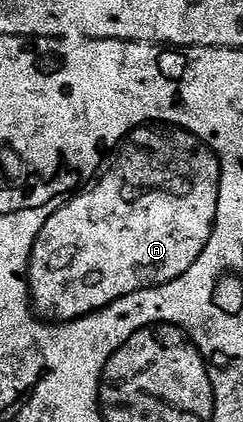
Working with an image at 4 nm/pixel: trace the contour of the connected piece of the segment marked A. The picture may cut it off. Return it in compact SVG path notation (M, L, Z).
M138 119L138 123L130 123L118 139L102 139L94 151L94 163L81 175L78 183L66 191L62 203L42 219L42 227L34 231L34 239L30 239L30 251L26 251L26 264L16 277L22 283L22 291L26 291L26 312L30 319L38 323L38 327L74 327L74 323L86 323L86 319L94 319L94 315L102 315L102 311L110 311L122 303L122 299L134 299L134 295L146 295L146 291L162 291L162 287L174 287L174 283L186 279L194 267L198 267L198 259L206 255L211 241L218 231L218 211L222 211L224 185L226 183L226 167L222 167L222 155L218 151L210 151L206 139L198 135L186 123L178 123L174 119Z

